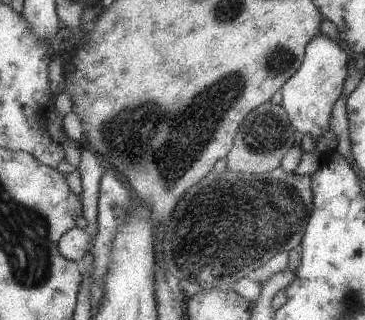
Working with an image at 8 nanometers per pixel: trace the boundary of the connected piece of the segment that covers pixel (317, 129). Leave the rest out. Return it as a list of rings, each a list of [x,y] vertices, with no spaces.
[[[321,33],[306,43],[302,65],[281,87],[280,102],[280,106],[290,118],[290,124],[301,135],[309,133],[311,139],[315,139],[329,131],[327,123],[331,107],[341,95],[341,83],[347,75],[347,58],[347,53],[337,42],[329,40]]]

